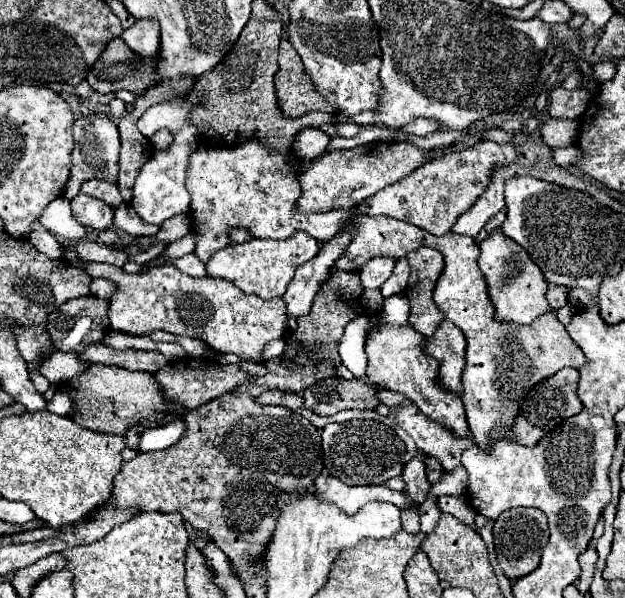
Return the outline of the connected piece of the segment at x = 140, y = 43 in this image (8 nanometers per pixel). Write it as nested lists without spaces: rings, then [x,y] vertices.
[[[138,19],[130,29],[122,33],[122,39],[138,55],[152,57],[160,47],[160,23],[152,19]]]

